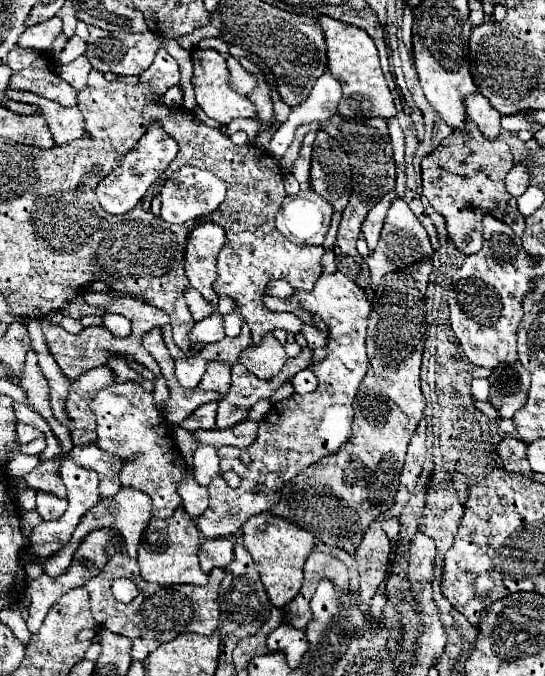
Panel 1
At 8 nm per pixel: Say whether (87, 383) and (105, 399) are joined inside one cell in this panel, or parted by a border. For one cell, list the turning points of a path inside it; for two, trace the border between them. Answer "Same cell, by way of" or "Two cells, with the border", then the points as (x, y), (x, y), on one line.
Two cells, with the border (96, 443), (97, 420), (90, 408), (90, 402), (92, 402), (100, 390), (117, 383)

